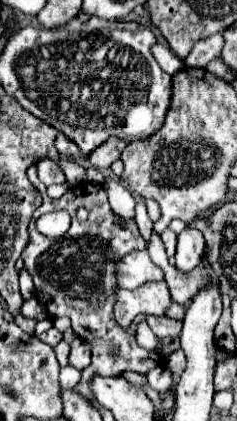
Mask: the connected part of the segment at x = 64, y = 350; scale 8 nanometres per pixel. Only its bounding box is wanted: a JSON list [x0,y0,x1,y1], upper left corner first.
[54,340,70,367]

